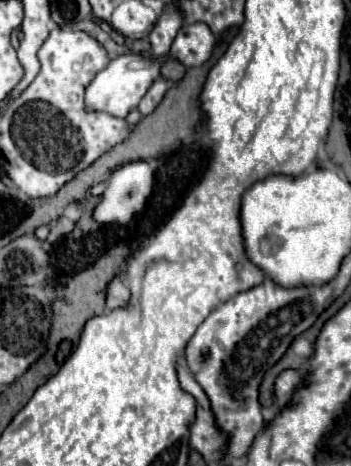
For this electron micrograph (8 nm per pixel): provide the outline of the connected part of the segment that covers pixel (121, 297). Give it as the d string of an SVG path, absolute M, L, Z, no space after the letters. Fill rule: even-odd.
M113 277L109 283L107 283L107 309L117 309L117 307L123 307L125 303L129 301L129 287L123 283L121 277Z

